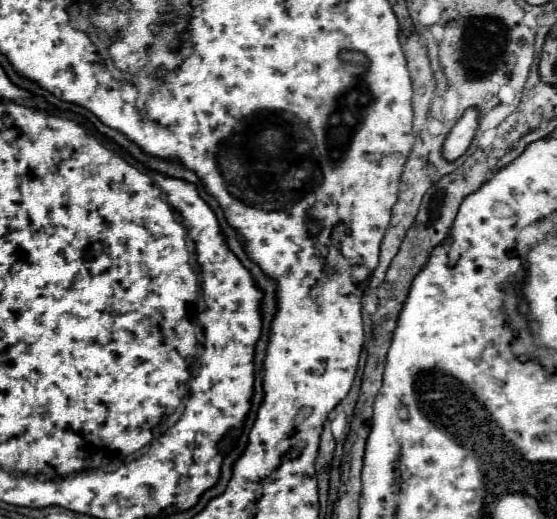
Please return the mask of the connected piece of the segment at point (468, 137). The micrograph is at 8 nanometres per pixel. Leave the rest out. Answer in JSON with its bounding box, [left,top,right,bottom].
[442,108,478,162]

